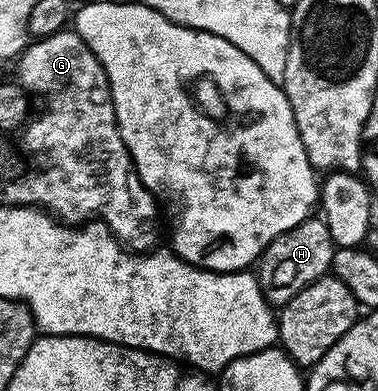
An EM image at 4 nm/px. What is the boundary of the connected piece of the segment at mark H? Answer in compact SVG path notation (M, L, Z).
M310 218L299 222L291 230L279 234L269 245L265 247L265 253L255 265L255 275L267 302L274 309L285 307L299 290L311 286L319 277L326 275L333 267L333 253L335 245L327 225L321 218Z

